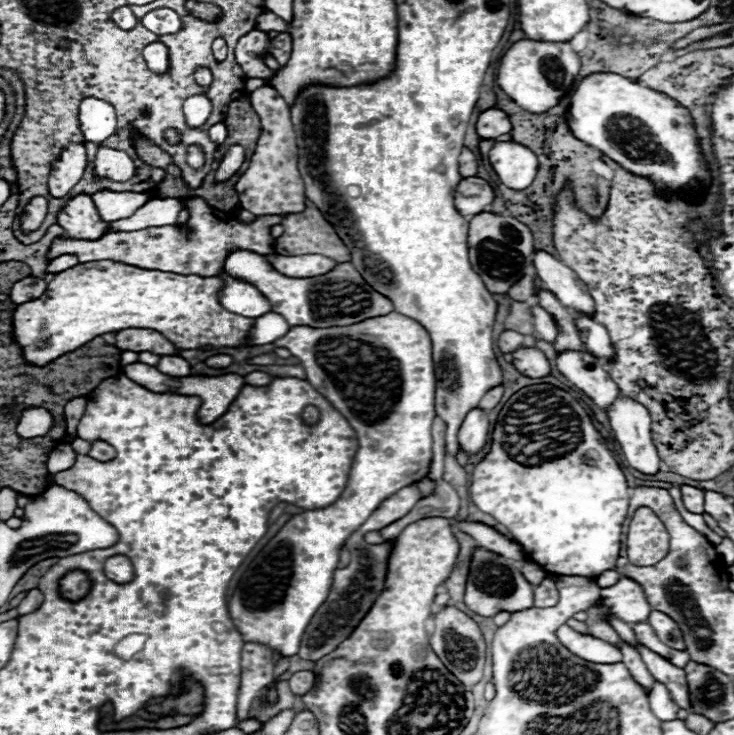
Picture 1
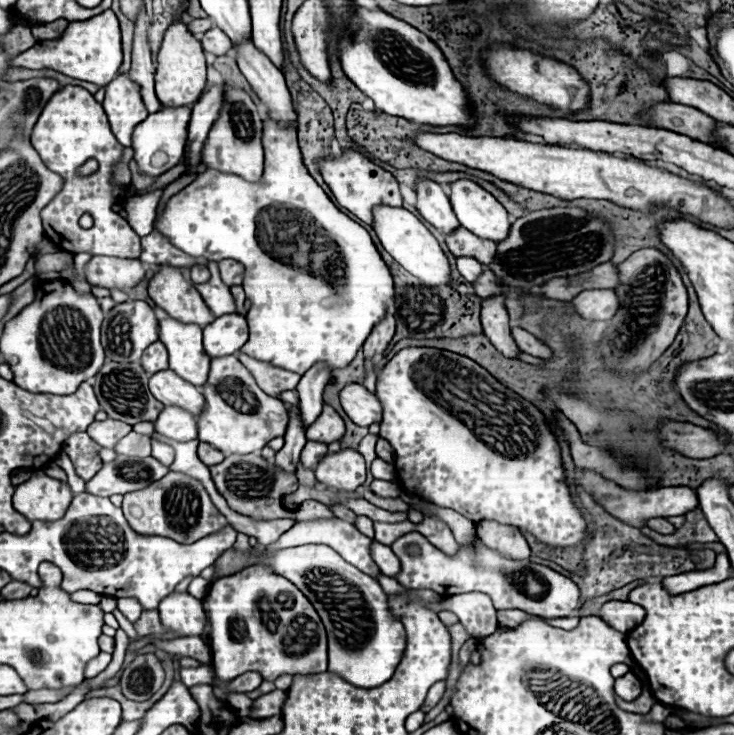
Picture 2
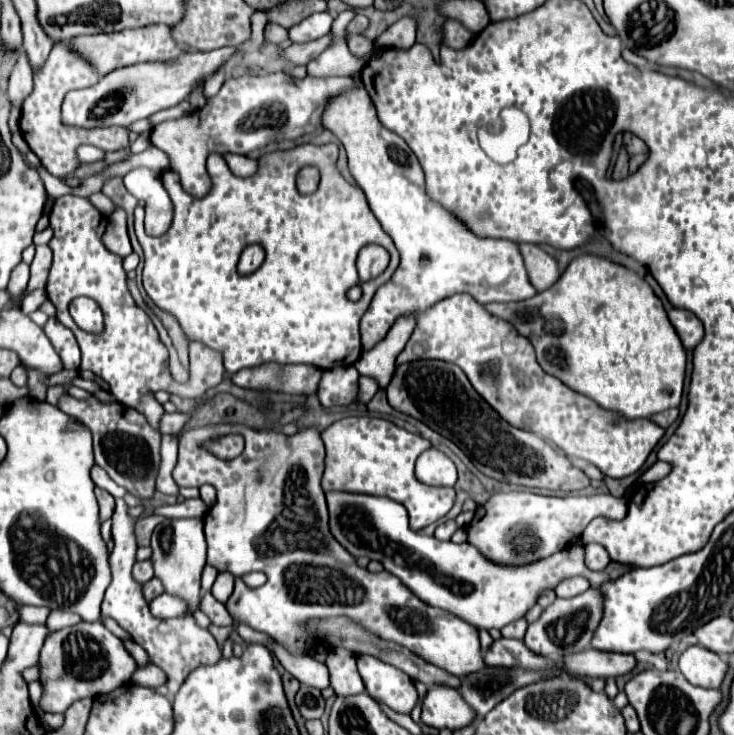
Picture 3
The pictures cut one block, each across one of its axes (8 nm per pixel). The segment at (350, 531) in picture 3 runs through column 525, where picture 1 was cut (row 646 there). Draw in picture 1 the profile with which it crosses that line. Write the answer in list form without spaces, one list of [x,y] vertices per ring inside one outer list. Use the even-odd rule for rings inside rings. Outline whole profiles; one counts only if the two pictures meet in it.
[[[566,624],[556,630],[556,636],[572,654],[576,654],[588,662],[596,662],[596,664],[622,662],[620,648],[616,648],[600,638],[594,638],[590,634],[580,634]]]

